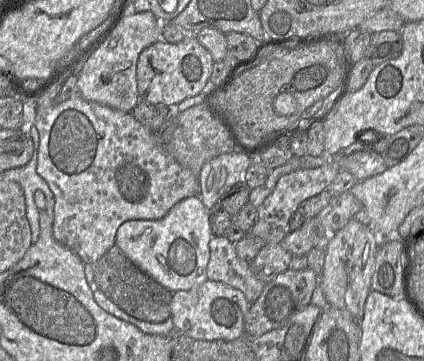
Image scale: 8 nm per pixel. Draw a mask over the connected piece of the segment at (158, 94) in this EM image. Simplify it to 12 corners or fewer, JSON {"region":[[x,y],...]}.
{"region":[[196,36],[139,55],[139,99],[177,106],[199,94],[213,59]]}

